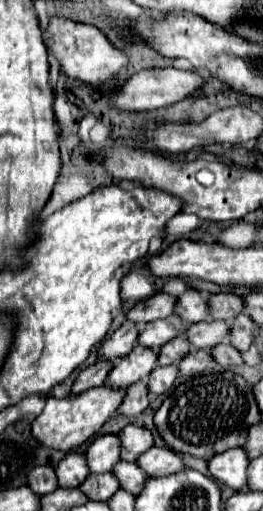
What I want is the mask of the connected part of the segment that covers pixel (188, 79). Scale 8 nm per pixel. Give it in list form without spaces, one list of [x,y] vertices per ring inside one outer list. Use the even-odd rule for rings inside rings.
[[[167,67],[167,69],[143,69],[139,73],[135,73],[115,95],[113,95],[113,105],[125,111],[149,111],[149,109],[159,109],[159,107],[169,107],[185,97],[189,97],[193,91],[201,89],[205,85],[205,81],[195,75],[193,71],[183,71],[183,69],[175,69],[175,67]]]

